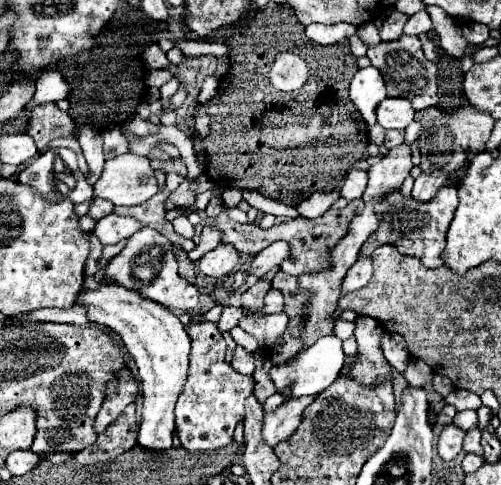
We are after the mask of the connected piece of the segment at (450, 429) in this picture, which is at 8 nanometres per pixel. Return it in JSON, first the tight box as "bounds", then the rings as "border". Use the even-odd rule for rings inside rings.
{"bounds":[438,423,466,461],"border":[[[450,423],[442,429],[438,437],[438,453],[444,461],[452,461],[456,455],[462,453],[462,441],[466,437],[466,431],[462,431],[458,425]]]}

